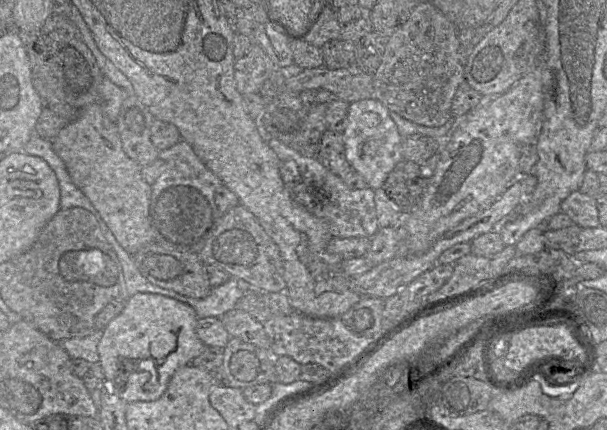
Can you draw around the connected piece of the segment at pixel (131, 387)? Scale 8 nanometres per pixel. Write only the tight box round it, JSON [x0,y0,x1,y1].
[97,293,204,403]

